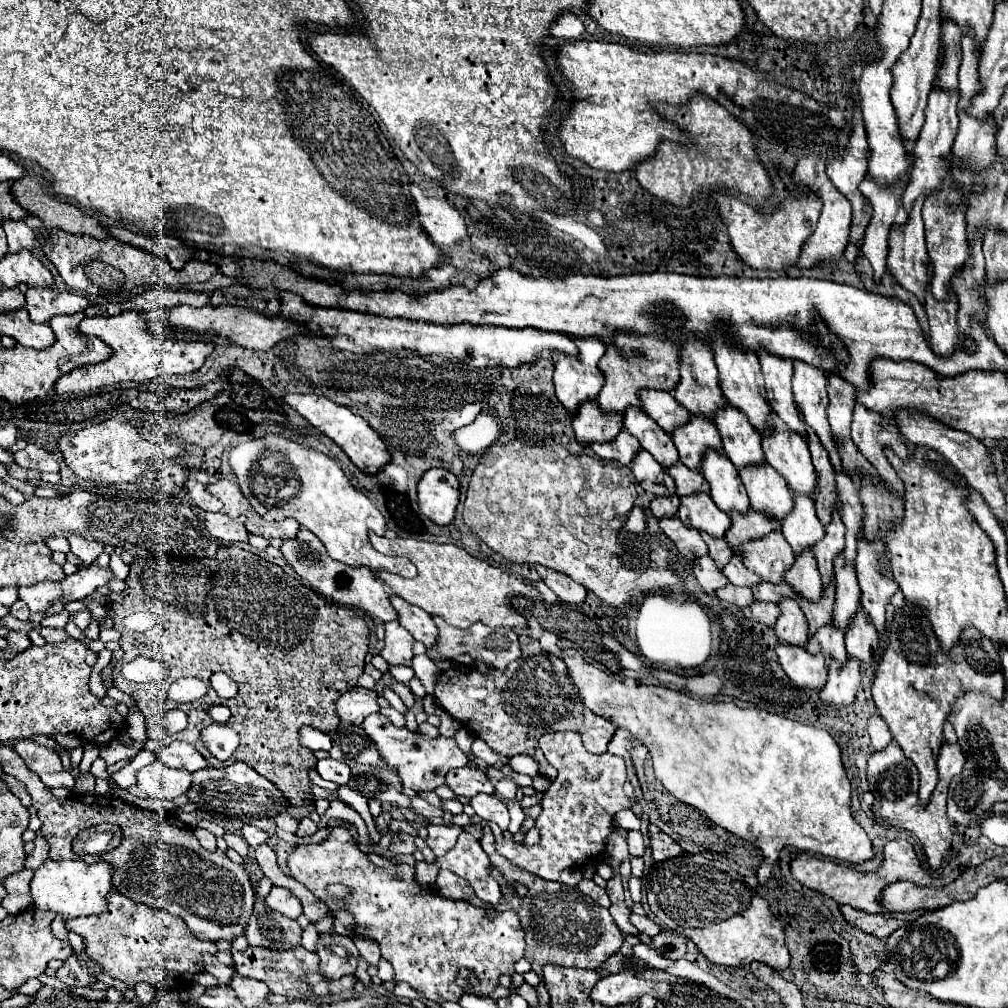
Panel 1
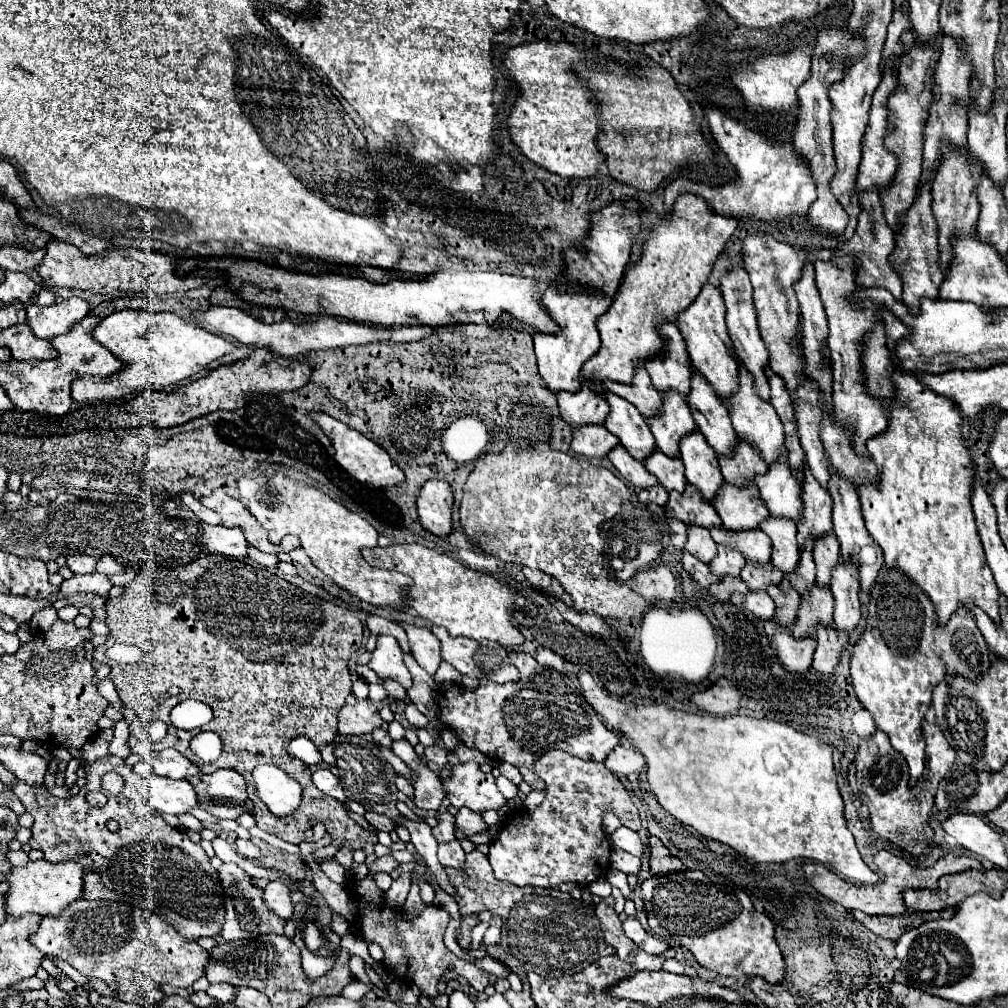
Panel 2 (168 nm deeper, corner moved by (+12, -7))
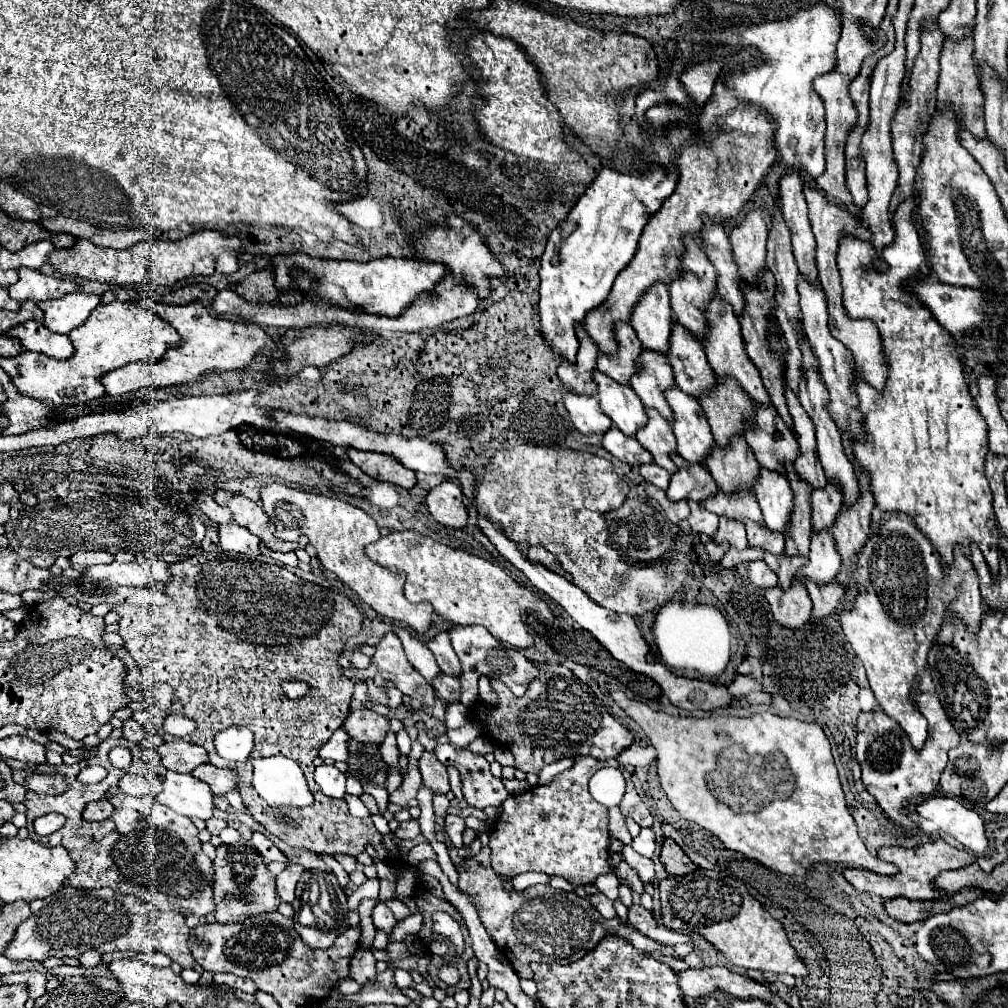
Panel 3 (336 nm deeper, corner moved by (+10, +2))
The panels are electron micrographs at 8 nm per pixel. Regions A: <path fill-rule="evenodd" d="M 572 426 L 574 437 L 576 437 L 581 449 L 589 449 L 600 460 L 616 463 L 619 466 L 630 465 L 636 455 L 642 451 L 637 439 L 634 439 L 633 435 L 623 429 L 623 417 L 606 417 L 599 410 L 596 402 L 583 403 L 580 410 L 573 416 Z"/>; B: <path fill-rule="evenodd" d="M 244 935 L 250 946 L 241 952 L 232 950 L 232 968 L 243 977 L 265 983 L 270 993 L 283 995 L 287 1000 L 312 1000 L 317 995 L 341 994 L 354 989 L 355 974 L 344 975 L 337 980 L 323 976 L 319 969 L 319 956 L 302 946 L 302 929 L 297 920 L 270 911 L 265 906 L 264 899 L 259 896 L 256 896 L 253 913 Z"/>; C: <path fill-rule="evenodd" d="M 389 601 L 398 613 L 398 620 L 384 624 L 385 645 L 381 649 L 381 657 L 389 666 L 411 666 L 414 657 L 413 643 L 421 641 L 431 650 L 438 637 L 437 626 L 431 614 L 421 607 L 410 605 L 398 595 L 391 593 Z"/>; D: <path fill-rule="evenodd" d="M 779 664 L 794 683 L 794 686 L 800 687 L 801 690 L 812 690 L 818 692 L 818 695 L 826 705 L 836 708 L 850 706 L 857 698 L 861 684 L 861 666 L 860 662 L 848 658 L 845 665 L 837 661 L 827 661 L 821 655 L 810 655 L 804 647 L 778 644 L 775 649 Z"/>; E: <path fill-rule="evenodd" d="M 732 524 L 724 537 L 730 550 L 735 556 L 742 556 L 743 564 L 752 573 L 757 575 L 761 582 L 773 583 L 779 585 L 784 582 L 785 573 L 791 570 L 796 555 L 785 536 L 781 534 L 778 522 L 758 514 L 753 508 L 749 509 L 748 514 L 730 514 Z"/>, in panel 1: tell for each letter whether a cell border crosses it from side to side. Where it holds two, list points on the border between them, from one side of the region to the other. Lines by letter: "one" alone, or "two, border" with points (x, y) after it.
A: two, border (622, 428), (610, 442), (594, 442), (589, 448)
B: two, border (250, 946), (272, 950), (288, 950), (297, 945), (301, 946)
C: two, border (398, 620), (406, 630), (416, 640)
D: two, border (828, 661), (825, 685), (817, 691)
E: two, border (778, 529), (754, 541), (747, 542), (741, 548), (742, 555)

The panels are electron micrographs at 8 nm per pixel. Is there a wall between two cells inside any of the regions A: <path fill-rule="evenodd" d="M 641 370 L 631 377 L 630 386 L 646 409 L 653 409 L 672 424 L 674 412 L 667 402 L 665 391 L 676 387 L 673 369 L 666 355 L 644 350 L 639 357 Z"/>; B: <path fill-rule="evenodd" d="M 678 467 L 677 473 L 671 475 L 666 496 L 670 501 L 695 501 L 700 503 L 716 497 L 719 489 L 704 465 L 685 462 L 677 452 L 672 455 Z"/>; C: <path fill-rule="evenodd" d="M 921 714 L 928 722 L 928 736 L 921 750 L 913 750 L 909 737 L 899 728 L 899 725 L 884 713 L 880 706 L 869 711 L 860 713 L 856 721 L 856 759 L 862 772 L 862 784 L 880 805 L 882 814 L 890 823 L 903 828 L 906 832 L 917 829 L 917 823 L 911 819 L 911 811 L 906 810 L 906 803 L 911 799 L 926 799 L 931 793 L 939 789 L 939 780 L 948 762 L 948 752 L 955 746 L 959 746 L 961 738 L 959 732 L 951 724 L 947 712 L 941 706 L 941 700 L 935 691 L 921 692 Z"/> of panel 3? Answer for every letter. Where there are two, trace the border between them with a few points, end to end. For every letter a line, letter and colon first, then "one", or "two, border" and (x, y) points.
A: one
B: one
C: one

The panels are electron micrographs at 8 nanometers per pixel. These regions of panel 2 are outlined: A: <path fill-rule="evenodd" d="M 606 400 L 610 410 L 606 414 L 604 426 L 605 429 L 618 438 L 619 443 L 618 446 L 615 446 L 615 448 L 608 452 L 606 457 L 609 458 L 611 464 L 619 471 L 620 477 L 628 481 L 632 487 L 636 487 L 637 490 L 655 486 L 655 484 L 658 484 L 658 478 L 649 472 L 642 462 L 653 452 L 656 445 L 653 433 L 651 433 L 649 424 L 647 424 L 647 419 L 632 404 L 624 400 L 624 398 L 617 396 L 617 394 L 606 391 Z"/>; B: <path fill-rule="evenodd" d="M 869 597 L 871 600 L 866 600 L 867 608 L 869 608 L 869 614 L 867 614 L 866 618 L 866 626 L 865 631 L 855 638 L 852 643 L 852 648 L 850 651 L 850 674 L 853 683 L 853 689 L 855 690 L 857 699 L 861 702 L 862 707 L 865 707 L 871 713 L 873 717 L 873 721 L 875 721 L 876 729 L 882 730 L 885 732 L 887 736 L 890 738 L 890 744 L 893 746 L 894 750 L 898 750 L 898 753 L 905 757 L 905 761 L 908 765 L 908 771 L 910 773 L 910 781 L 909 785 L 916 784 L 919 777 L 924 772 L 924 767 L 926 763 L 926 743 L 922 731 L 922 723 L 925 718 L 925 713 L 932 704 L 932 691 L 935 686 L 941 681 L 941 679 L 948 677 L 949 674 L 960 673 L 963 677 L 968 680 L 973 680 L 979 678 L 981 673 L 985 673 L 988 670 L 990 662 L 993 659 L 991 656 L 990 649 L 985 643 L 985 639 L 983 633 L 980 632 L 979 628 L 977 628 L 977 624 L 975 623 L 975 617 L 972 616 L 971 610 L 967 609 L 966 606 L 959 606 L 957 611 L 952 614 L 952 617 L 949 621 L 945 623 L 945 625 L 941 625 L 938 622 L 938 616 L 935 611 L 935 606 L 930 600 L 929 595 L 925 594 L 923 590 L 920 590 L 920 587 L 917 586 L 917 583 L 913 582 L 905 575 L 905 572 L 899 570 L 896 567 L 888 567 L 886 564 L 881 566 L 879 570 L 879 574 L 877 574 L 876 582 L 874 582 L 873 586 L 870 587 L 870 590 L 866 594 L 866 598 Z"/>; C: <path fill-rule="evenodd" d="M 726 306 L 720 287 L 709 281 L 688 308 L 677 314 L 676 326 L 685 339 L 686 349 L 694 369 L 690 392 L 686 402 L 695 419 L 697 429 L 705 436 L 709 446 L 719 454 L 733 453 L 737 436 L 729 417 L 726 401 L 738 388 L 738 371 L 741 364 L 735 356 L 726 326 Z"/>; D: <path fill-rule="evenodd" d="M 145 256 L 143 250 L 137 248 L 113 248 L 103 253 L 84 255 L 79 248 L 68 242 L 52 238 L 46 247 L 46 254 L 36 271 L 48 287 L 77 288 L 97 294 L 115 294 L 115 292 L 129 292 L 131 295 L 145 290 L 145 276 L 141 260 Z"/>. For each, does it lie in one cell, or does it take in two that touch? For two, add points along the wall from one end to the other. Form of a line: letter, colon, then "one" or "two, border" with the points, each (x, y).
A: two, border (619, 444), (630, 453), (641, 461)
B: one
C: two, border (694, 371), (696, 370), (706, 379), (716, 395), (725, 403)
D: one

